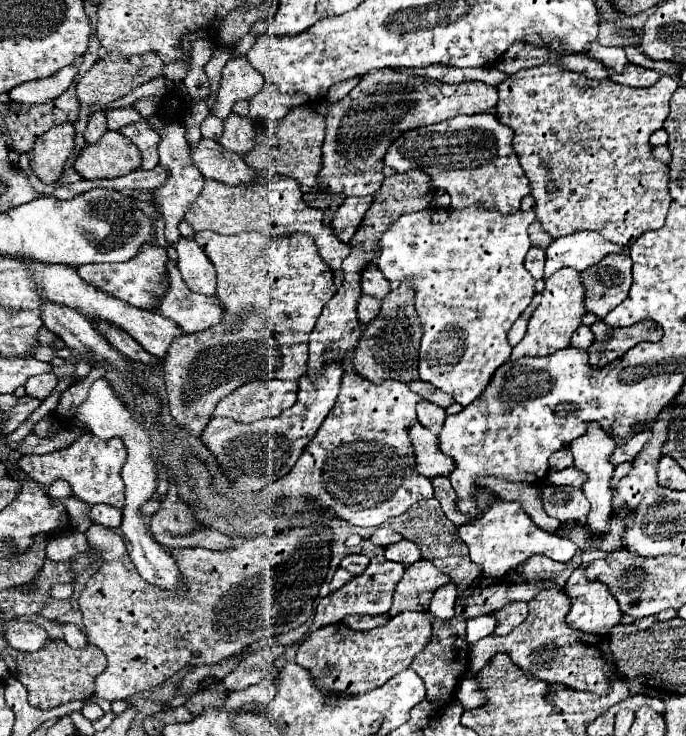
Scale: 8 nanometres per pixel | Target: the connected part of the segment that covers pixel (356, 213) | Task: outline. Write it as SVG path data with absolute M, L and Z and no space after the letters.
M366 195L366 197L346 197L344 203L338 207L334 219L332 219L332 229L338 235L340 241L350 243L352 235L356 233L358 225L364 219L364 213L370 209L374 197Z

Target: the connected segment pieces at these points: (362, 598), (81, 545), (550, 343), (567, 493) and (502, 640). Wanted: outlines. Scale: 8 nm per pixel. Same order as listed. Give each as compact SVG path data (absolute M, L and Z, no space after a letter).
M372 557L370 565L366 567L364 573L360 573L354 579L350 579L338 591L332 591L324 599L320 599L320 603L316 607L316 613L314 613L314 623L312 623L310 631L318 629L322 625L340 623L348 615L382 615L382 613L388 613L390 611L390 603L392 603L394 585L400 581L402 573L404 573L404 565L386 561L384 557Z
M68 531L48 541L46 545L46 557L52 561L70 561L76 553L88 551L86 535L80 531Z
M558 269L550 279L546 279L546 287L542 291L542 301L534 309L528 331L524 339L512 349L512 361L524 355L552 355L562 347L570 345L572 333L580 325L580 317L586 313L584 309L584 287L578 281L578 271L574 269Z
M542 485L544 511L560 521L582 519L588 515L588 499L580 493L578 487L550 487Z
M546 589L538 593L528 603L528 617L514 627L504 637L480 639L468 651L468 671L478 672L494 653L508 653L510 659L522 669L528 671L532 677L542 679L546 683L562 683L576 691L594 691L598 695L606 693L606 679L616 675L614 659L608 647L608 635L590 635L586 641L582 635L576 633L572 627L564 623L564 615L568 613L570 601L566 593L556 589Z

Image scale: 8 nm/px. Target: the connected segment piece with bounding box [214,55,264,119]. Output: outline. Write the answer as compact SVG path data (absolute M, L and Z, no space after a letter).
M232 55L228 65L222 69L220 91L216 99L216 115L226 119L232 111L232 105L240 99L250 101L264 87L264 77L258 69L250 65L246 55Z

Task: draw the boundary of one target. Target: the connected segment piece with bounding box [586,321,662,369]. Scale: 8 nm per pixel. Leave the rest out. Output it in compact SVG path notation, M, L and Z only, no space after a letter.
M598 321L590 325L590 329L594 333L594 341L586 351L590 365L596 369L606 367L642 341L660 341L662 337L662 327L654 321L640 321L624 329L608 327L606 323Z

